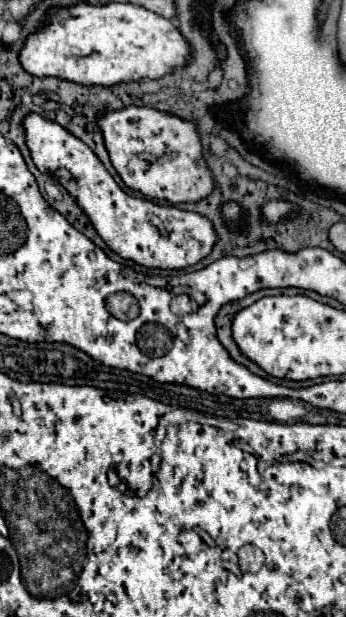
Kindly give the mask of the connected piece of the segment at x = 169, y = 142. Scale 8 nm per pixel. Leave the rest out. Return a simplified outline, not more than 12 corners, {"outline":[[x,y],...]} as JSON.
{"outline":[[124,107],[98,124],[130,189],[174,205],[216,181],[194,119]]}

